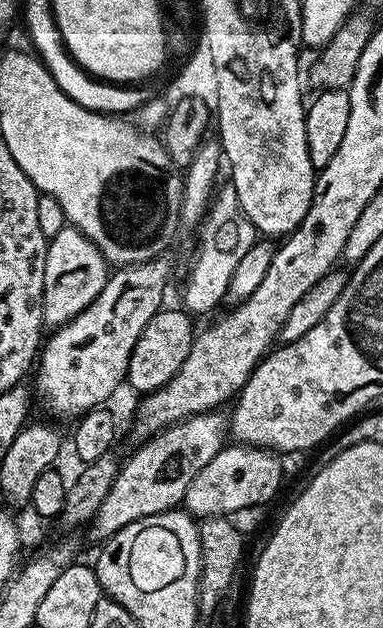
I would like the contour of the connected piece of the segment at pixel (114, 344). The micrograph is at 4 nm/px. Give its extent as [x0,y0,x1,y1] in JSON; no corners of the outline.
[34,257,172,420]

